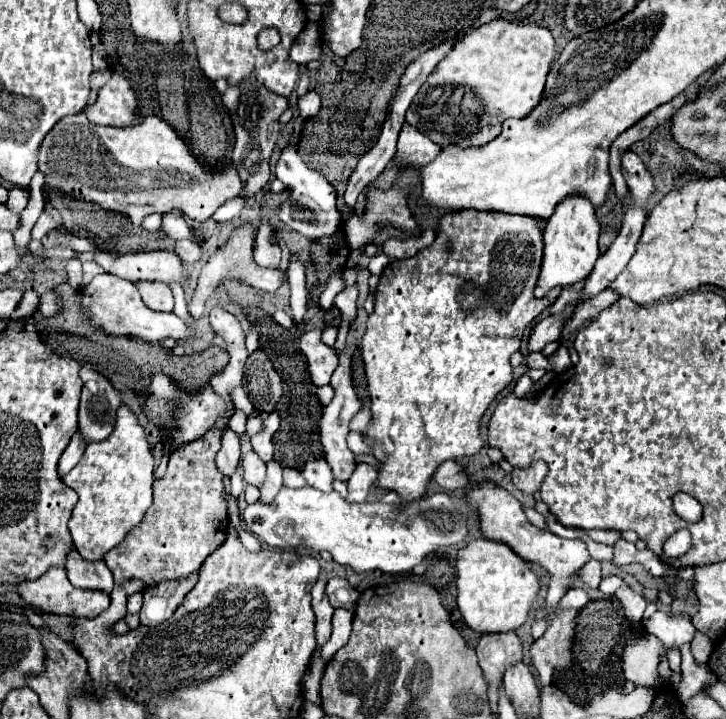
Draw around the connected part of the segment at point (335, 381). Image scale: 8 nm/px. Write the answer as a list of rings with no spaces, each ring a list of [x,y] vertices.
[[[344,347],[342,351],[338,351],[338,367],[336,367],[336,371],[332,375],[332,381],[330,381],[330,385],[334,385],[334,389],[336,389],[336,397],[324,409],[324,415],[320,419],[320,437],[322,437],[322,447],[324,447],[324,453],[326,453],[326,461],[330,463],[332,471],[334,471],[334,479],[338,479],[338,481],[348,481],[352,477],[354,469],[356,469],[354,453],[346,445],[346,437],[350,433],[350,421],[362,407],[358,397],[356,397],[356,391],[352,387],[352,377],[350,377],[350,357],[352,357],[354,349],[356,347]]]

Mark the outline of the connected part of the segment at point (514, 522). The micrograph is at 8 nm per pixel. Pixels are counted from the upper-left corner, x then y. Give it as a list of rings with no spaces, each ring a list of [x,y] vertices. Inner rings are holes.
[[[482,481],[478,485],[472,485],[472,489],[468,489],[468,493],[466,493],[466,503],[472,509],[476,509],[478,525],[480,525],[480,531],[482,531],[484,537],[502,541],[502,543],[510,545],[522,559],[526,559],[530,563],[538,563],[544,569],[548,569],[552,579],[550,579],[550,589],[548,589],[546,605],[548,607],[558,605],[562,595],[572,587],[570,575],[576,575],[580,571],[580,567],[586,561],[590,561],[586,543],[582,539],[562,539],[558,535],[552,535],[552,533],[536,529],[526,519],[522,503],[516,497],[512,497],[506,489],[498,487],[492,481]]]

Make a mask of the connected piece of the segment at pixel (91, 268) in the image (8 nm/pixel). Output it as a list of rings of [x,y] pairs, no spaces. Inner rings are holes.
[[[92,259],[92,261],[86,261],[86,263],[82,263],[84,265],[84,281],[82,281],[82,285],[86,285],[86,281],[92,281],[98,273],[102,273],[104,269]]]

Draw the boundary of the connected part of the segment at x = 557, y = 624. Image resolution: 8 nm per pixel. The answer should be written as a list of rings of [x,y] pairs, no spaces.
[[[566,609],[562,611],[548,631],[536,639],[530,647],[532,663],[538,671],[539,680],[543,686],[548,686],[552,682],[552,676],[556,669],[570,667],[572,663],[572,637],[574,637],[574,617],[576,609]]]

